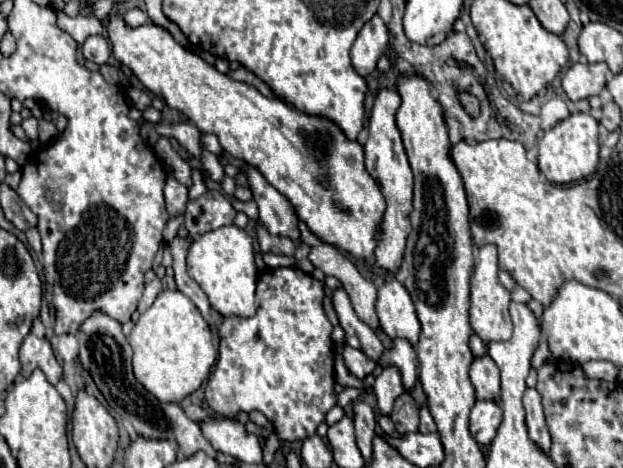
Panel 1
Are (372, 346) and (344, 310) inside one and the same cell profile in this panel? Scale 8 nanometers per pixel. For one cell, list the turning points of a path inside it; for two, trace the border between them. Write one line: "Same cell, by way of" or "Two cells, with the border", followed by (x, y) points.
Same cell, by way of (360, 328)

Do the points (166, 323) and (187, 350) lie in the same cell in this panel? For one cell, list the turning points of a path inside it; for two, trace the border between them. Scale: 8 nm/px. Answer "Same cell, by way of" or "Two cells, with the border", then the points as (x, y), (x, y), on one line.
Same cell, by way of (175, 335)

